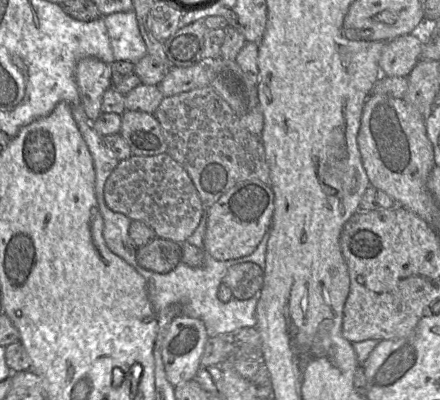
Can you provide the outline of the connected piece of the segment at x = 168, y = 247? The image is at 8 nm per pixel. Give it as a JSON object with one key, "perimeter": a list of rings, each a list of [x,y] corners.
{"perimeter":[[[156,237],[153,241],[137,249],[138,264],[150,271],[166,274],[182,262],[180,244]]]}

